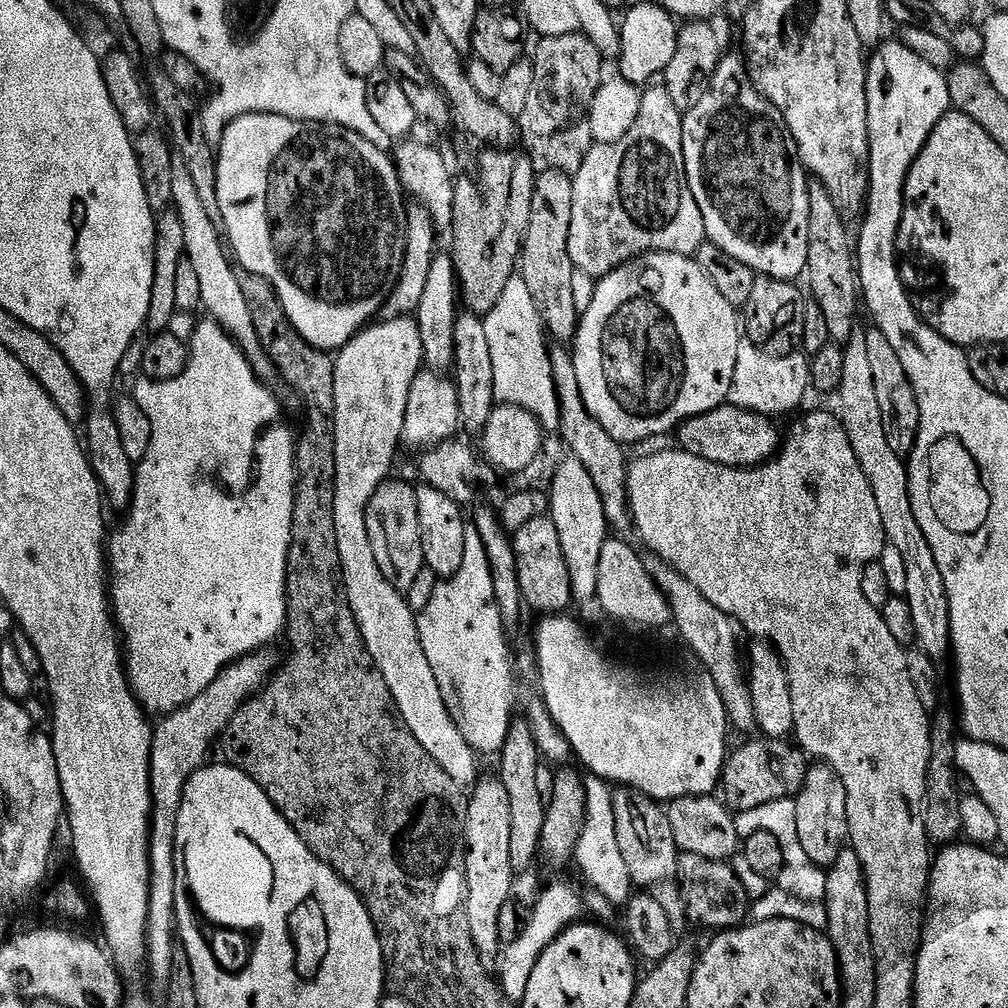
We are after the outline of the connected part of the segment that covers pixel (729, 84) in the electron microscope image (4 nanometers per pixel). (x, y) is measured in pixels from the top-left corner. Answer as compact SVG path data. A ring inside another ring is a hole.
M732 54L725 55L718 70L714 74L712 84L697 99L695 107L684 116L684 169L688 175L688 185L698 202L698 210L702 210L702 218L706 222L708 240L726 250L730 258L738 258L738 262L746 262L760 276L768 276L772 280L796 282L808 271L808 247L810 246L810 194L808 193L809 173L800 160L800 151L794 142L794 134L790 134L790 126L786 126L786 118L775 108L764 95L756 89L748 74L747 63Z

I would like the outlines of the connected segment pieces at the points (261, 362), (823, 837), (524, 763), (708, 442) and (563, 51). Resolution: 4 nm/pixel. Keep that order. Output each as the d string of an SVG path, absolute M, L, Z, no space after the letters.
M181 158L174 162L172 202L174 211L182 218L182 224L186 229L184 255L198 274L203 311L232 335L232 340L244 351L256 375L268 378L268 375L273 375L274 372L272 358L268 355L267 348L260 343L260 332L254 326L254 318L246 306L246 294L242 294L242 286L238 286L236 268L230 259L229 249L222 239L221 229L216 228L214 222L210 222L210 214L206 214L206 206L198 194L198 186L194 184L194 178L190 176L186 162Z
M816 762L809 767L806 782L794 799L798 842L802 850L806 850L806 858L810 858L810 862L827 870L834 862L838 862L838 854L842 854L842 850L849 843L846 786L842 786L842 778L838 778L835 770L823 762Z
M516 718L512 721L512 729L508 731L508 737L504 743L502 751L499 753L500 772L498 778L506 786L506 794L510 794L510 860L512 867L517 873L524 872L532 863L536 856L541 855L540 839L542 838L542 826L544 825L544 814L546 807L542 804L541 795L538 794L537 771L542 762L540 747L536 745L536 739L532 733L532 725L527 719Z
M725 402L719 408L706 414L698 414L685 420L675 429L674 436L680 439L679 447L698 458L706 458L715 464L731 468L755 468L767 464L777 455L782 444L782 432L775 428L773 421L757 412L735 408L731 402Z
M583 34L574 36L546 36L539 41L534 66L534 86L529 91L527 103L518 119L523 131L541 140L581 121L592 107L593 98L606 79L606 61Z

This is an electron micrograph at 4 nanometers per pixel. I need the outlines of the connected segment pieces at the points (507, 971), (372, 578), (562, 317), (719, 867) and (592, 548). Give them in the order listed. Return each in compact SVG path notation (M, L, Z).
M554 884L546 889L540 900L531 907L531 920L522 936L505 945L500 956L498 982L504 991L504 996L513 1004L523 1003L526 987L534 972L538 958L543 954L570 925L577 923L584 914L584 898L568 884Z
M403 316L397 320L380 320L372 322L357 332L354 339L345 348L339 349L334 356L334 406L336 407L336 485L334 486L334 534L338 534L338 558L342 562L342 575L350 606L354 610L354 618L362 630L362 638L366 642L366 650L370 650L370 658L375 662L377 670L382 674L386 686L390 686L390 694L396 703L404 725L422 742L422 750L454 778L461 786L472 786L477 783L476 760L478 754L462 738L454 718L444 701L442 690L438 686L438 678L434 678L434 669L426 659L426 650L422 650L422 642L416 625L418 616L412 611L407 599L382 574L378 566L378 558L374 558L374 546L370 546L370 534L366 530L366 510L370 506L370 498L382 486L384 481L393 475L392 463L396 460L396 447L401 447L406 422L406 402L410 398L410 386L414 386L414 378L422 370L424 351L422 350L422 334L415 319Z
M555 170L541 171L536 178L532 199L532 217L522 245L522 275L530 295L544 319L545 329L553 341L572 342L580 327L581 314L574 302L573 279L576 267L570 256L570 214L574 210L572 176Z
M681 852L678 878L684 909L693 925L701 924L711 930L727 930L741 927L749 919L750 901L731 863Z
M574 458L567 459L557 466L556 473L552 476L550 515L554 526L558 526L558 538L562 542L562 554L566 558L566 568L570 570L573 601L577 605L588 604L596 600L598 564L602 559L602 548L610 538L610 529L604 503L598 492L598 486L594 486L594 478L590 478L590 470L586 470L586 466Z

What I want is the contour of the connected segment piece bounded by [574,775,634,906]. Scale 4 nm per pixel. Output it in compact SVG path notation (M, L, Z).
M589 775L584 781L588 795L588 821L582 830L582 838L576 847L574 857L575 867L580 867L580 872L592 883L591 889L602 894L614 906L627 905L634 895L634 885L630 878L630 870L626 866L626 858L622 858L622 850L618 850L618 830L614 826L614 802L612 801L613 789L600 777Z

